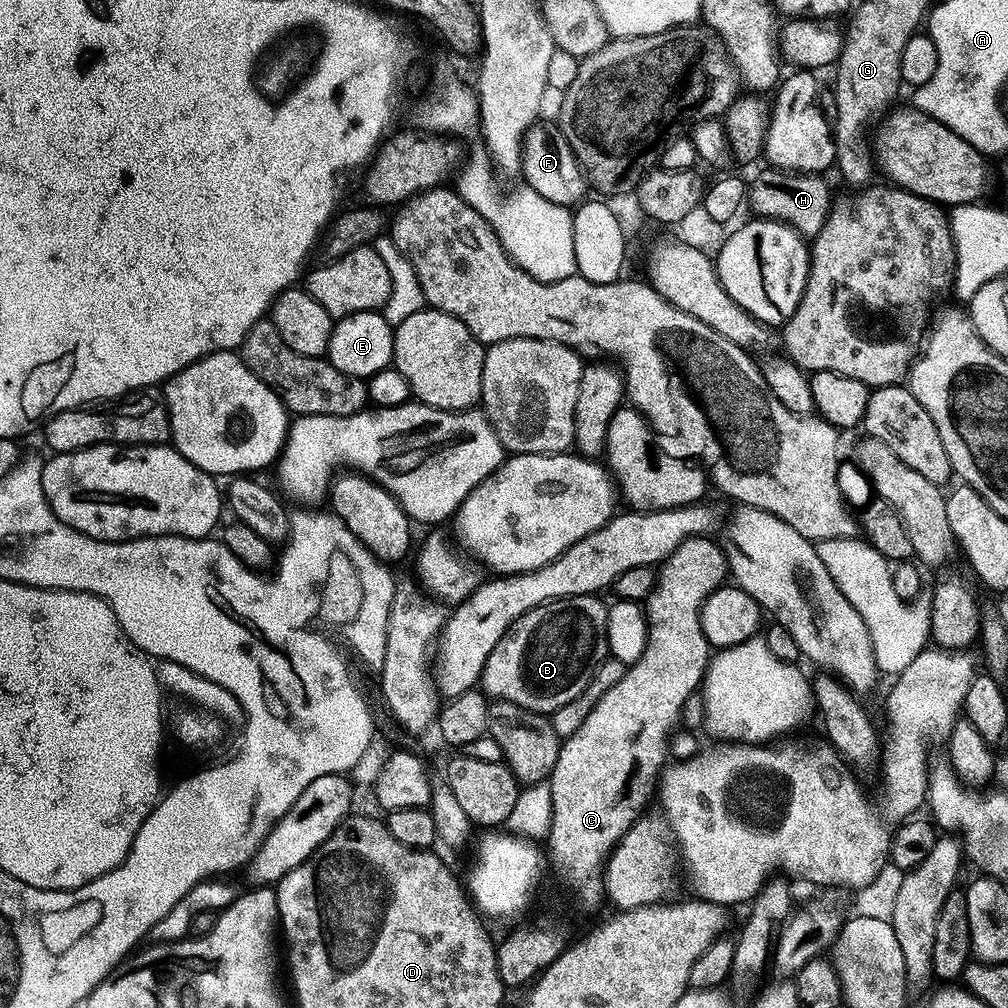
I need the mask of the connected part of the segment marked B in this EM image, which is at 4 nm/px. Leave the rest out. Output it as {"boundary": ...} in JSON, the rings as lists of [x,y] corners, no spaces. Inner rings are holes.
{"boundary":[[[599,595],[571,596],[539,604],[534,606],[534,610],[522,614],[509,626],[506,634],[498,638],[498,646],[494,646],[486,658],[486,666],[480,676],[484,695],[492,700],[514,702],[514,706],[545,714],[558,710],[558,706],[566,706],[570,698],[578,698],[578,694],[590,686],[590,678],[594,678],[596,668],[610,656],[607,644],[609,605],[603,604],[600,599]]]}

